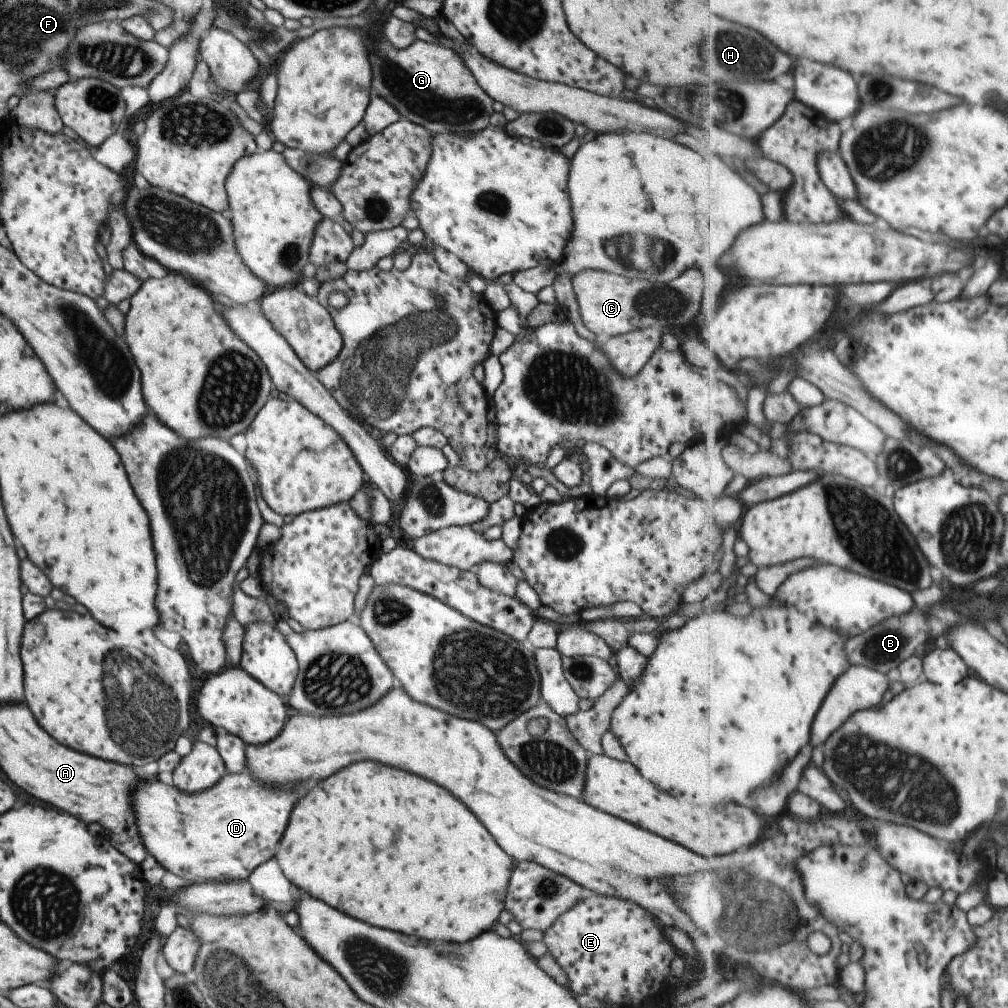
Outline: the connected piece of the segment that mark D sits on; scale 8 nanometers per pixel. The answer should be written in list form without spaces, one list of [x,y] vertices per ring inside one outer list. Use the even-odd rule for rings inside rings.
[[[231,773],[223,774],[204,791],[186,793],[158,778],[144,780],[131,792],[131,806],[143,846],[165,870],[185,880],[203,878],[216,883],[247,878],[251,870],[275,854],[289,818],[291,802],[297,796],[293,790],[271,790],[272,785],[263,788],[259,784],[249,773]]]

